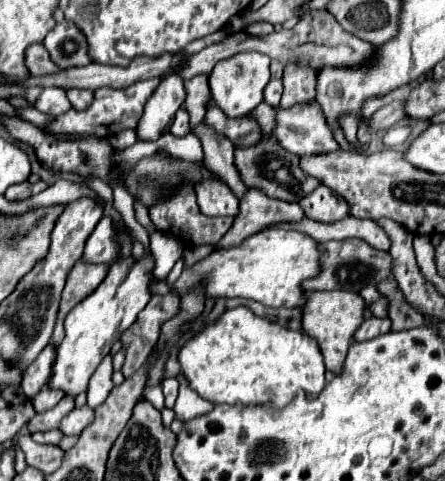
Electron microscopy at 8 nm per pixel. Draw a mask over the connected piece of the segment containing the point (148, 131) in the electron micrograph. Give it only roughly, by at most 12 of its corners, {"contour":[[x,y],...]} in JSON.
{"contour":[[162,79],[146,101],[136,135],[156,141],[184,103],[182,79]]}

